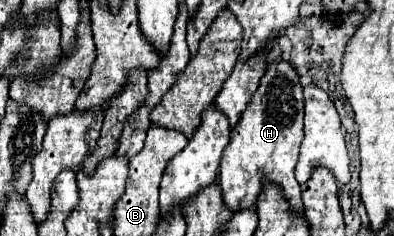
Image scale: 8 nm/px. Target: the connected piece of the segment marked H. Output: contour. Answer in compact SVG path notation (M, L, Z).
M276 58L266 66L258 90L252 94L238 124L232 128L230 142L222 152L220 186L224 202L232 212L256 204L256 198L262 192L264 178L268 178L270 182L278 184L284 190L294 212L304 210L300 198L300 184L294 178L298 148L304 138L302 118L304 118L304 102L298 74L290 62Z

